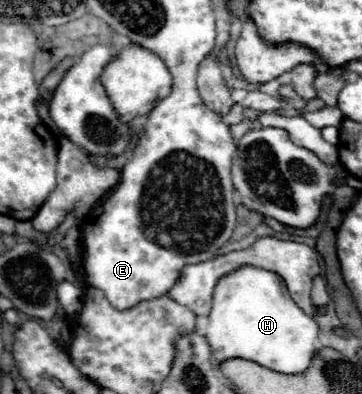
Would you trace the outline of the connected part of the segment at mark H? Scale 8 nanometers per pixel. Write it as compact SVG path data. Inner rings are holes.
M240 267L236 273L230 273L218 281L214 289L214 305L208 315L206 339L212 349L216 365L224 363L226 359L242 357L242 359L260 363L272 371L290 373L290 375L304 373L310 367L320 347L318 345L318 323L312 317L308 317L302 309L298 309L298 305L290 299L284 281L280 281L276 273L256 269L256 267Z

